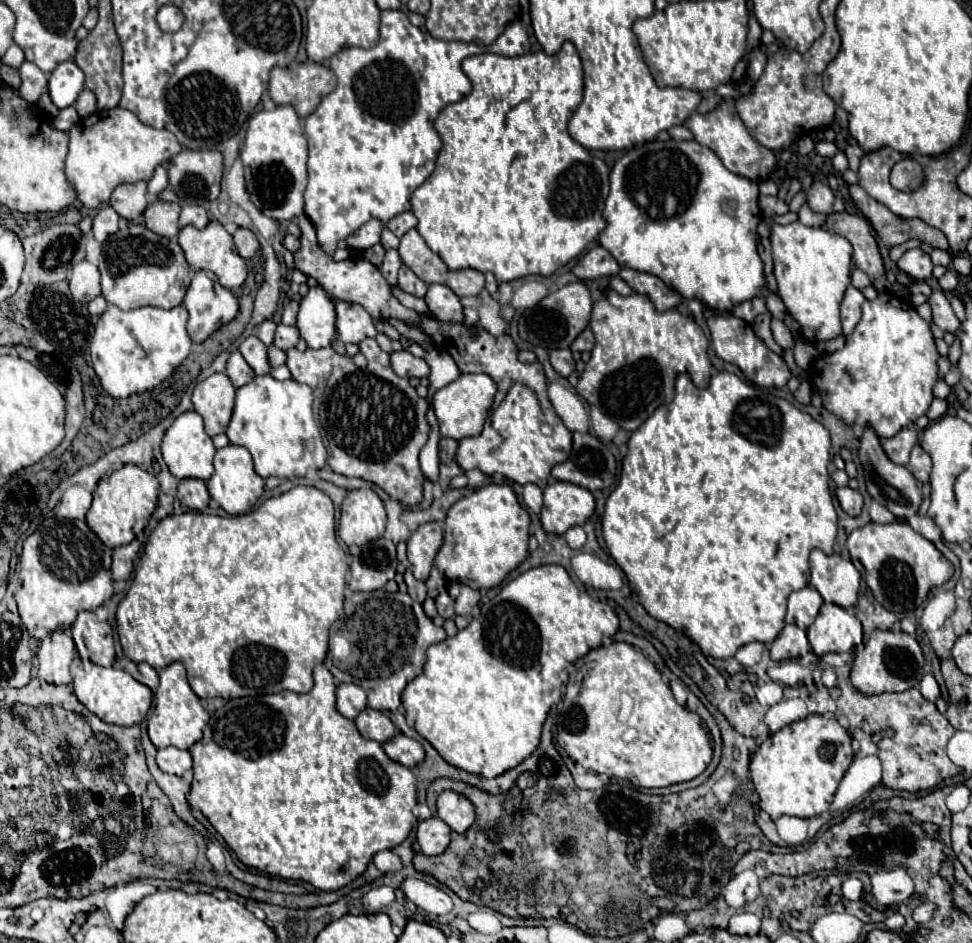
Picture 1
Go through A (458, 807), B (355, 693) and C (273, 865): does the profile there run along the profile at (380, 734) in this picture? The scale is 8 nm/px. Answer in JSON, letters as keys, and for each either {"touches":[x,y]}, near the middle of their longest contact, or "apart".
{"A":"apart","B":{"touches":[359,711]},"C":{"touches":[363,735]}}

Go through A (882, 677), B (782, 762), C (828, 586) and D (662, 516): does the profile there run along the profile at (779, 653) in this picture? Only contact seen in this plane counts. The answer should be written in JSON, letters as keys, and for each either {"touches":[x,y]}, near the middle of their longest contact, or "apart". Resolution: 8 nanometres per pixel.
{"A":"apart","B":"apart","C":"apart","D":{"touches":[777,635]}}

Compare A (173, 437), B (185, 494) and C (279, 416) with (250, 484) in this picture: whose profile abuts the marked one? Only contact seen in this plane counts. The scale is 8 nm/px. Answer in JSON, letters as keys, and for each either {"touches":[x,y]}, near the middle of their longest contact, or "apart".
{"A":{"touches":[213,468]},"B":{"touches":[209,494]},"C":{"touches":[251,458]}}

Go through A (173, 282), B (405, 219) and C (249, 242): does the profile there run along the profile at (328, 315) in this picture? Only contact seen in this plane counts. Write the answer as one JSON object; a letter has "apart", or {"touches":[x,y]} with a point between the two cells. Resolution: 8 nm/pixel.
{"A":"apart","B":"apart","C":"apart"}

